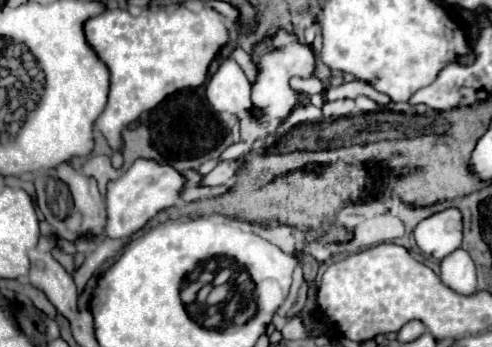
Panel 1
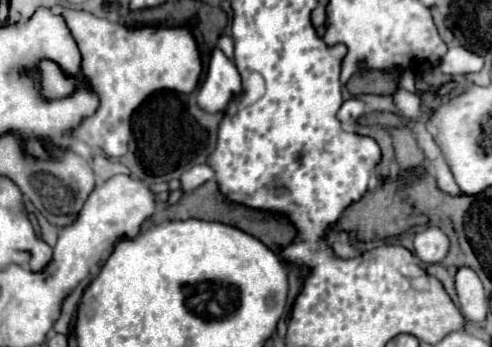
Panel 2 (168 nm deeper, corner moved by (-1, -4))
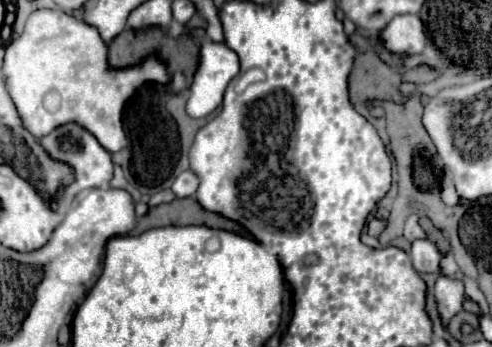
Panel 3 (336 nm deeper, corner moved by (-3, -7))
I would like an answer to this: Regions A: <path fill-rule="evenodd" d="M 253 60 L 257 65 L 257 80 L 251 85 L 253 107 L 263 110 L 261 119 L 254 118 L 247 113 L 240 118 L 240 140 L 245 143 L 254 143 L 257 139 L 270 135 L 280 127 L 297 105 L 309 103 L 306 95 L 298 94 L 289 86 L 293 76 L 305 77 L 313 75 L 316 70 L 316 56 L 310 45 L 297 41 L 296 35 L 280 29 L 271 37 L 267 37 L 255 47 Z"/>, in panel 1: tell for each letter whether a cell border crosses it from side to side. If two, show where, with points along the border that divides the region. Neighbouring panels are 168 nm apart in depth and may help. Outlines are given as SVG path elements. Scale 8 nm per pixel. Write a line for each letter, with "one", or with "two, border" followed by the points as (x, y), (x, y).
A: one

